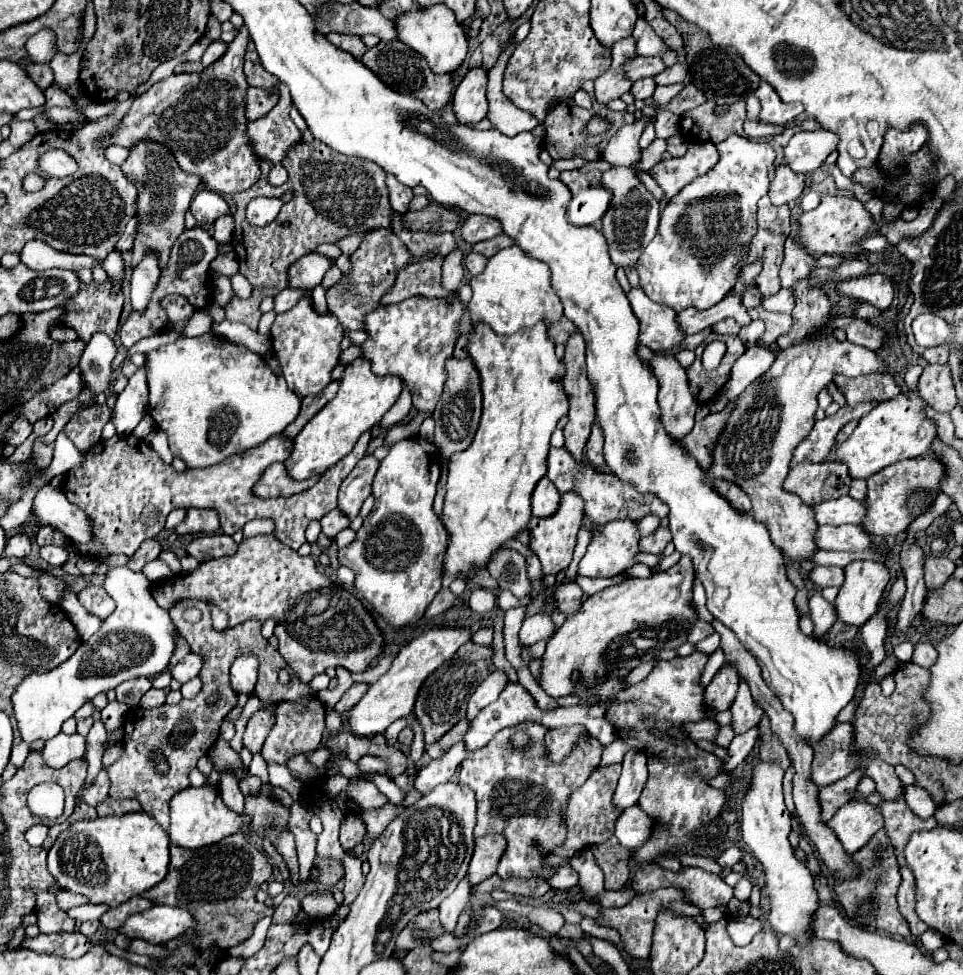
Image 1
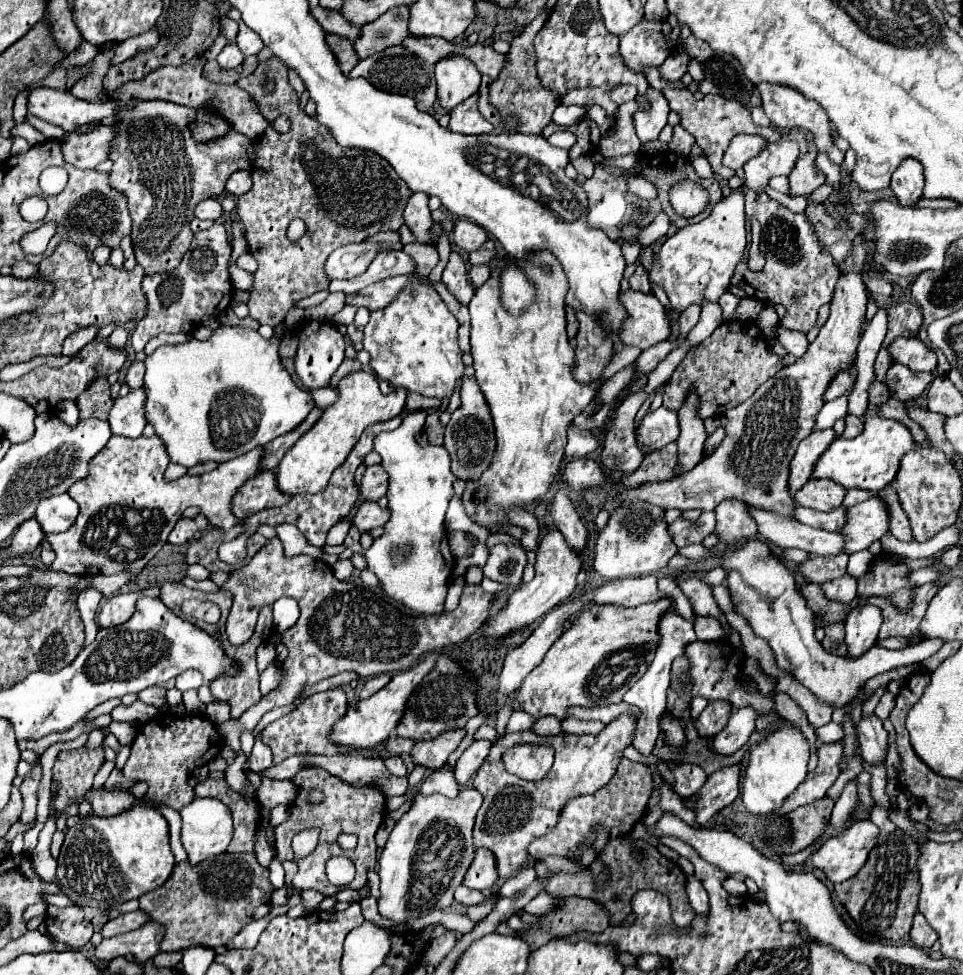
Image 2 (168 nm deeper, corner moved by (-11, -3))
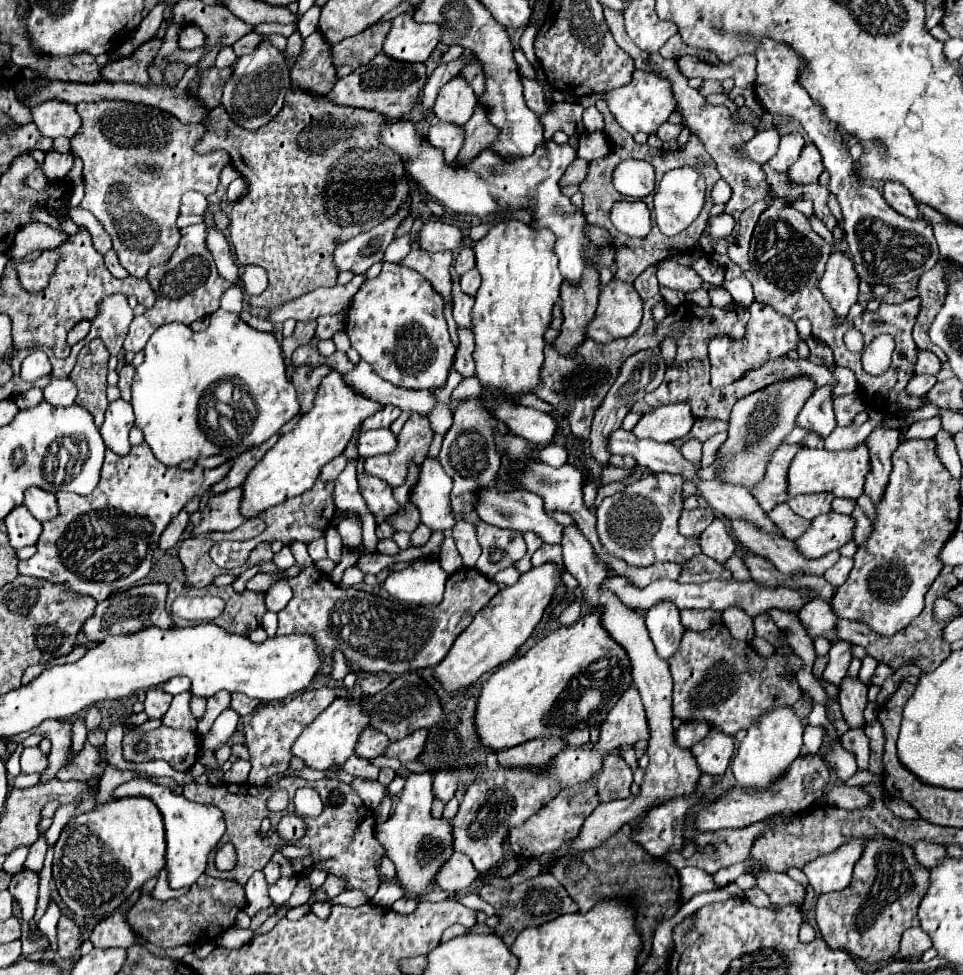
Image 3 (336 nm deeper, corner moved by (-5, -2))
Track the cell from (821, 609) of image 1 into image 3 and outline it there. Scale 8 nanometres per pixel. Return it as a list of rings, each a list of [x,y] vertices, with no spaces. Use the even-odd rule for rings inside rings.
[[[841,556],[841,558],[837,560],[837,564],[831,566],[823,576],[829,580],[829,584],[831,584],[833,588],[839,588],[839,586],[847,580],[851,568],[853,568],[853,558],[843,558],[843,556]]]

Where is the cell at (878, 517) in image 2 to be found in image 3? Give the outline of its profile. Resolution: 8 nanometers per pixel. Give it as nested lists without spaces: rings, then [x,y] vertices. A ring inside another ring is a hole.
[[[837,512],[817,516],[811,526],[795,540],[795,548],[803,558],[821,558],[831,550],[839,550],[845,542],[853,540],[853,518]]]

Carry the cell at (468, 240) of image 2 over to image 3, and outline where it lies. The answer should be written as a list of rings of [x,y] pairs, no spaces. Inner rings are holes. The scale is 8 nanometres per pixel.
[[[429,220],[421,226],[417,244],[425,252],[443,252],[443,250],[455,250],[461,244],[461,230],[457,226],[445,224],[441,220]]]

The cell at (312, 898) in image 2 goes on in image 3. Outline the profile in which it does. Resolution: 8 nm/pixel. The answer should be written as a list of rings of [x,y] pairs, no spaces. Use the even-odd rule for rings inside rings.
[[[331,876],[331,880],[327,880],[323,886],[335,898],[337,894],[341,894],[345,890],[345,880],[343,880],[343,876]]]

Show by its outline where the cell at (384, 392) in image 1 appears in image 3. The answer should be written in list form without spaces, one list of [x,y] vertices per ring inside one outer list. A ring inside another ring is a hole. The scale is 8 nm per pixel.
[[[329,372],[319,384],[313,408],[299,418],[297,426],[291,432],[283,434],[277,440],[277,444],[257,462],[257,466],[245,478],[241,514],[245,518],[257,518],[267,508],[277,506],[287,498],[299,496],[309,488],[313,488],[319,470],[335,456],[343,454],[357,424],[361,424],[367,416],[373,416],[381,408],[383,408],[381,404],[373,404],[373,400],[357,396],[343,382],[339,372]]]

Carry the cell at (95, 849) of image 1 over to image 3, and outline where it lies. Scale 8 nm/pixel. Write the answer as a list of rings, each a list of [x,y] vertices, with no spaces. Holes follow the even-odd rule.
[[[141,796],[119,798],[105,802],[91,812],[73,816],[63,828],[53,856],[53,880],[61,894],[61,900],[69,906],[71,912],[79,916],[107,916],[113,914],[137,888],[147,880],[155,878],[165,864],[165,830],[159,808]]]

